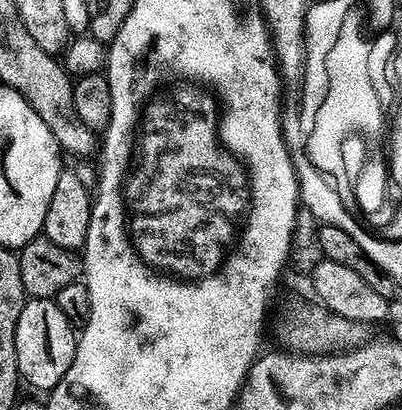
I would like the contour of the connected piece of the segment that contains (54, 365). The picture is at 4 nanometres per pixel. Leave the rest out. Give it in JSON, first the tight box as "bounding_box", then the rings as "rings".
{"bounding_box":[17,297,77,391],"rings":[[[32,297],[23,304],[21,319],[17,319],[17,367],[19,376],[35,389],[50,391],[69,371],[75,358],[77,329],[61,311],[61,307],[49,297]]]}

